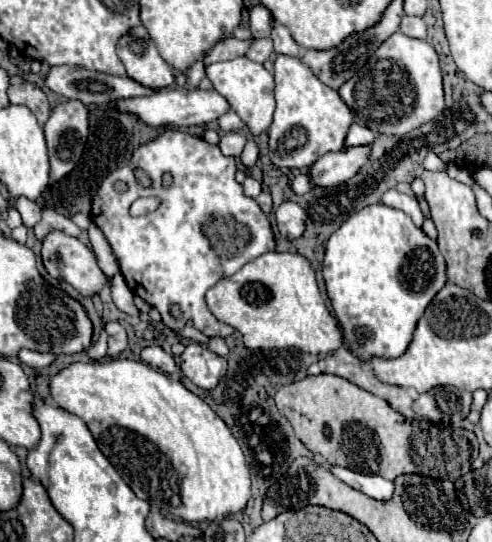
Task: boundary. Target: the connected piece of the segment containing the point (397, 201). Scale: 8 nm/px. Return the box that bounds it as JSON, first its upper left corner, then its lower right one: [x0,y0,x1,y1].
[381,189,423,227]

